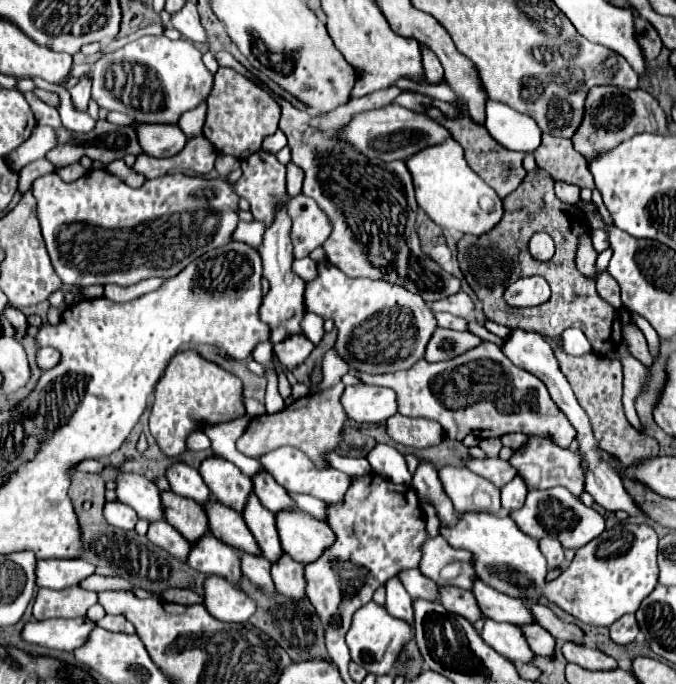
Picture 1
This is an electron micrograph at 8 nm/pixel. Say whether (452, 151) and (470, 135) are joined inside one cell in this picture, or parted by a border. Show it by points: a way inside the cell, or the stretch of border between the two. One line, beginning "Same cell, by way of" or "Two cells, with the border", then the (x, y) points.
Two cells, with the border (453, 138), (463, 147), (465, 159), (469, 167), (489, 187), (492, 187), (502, 200)

